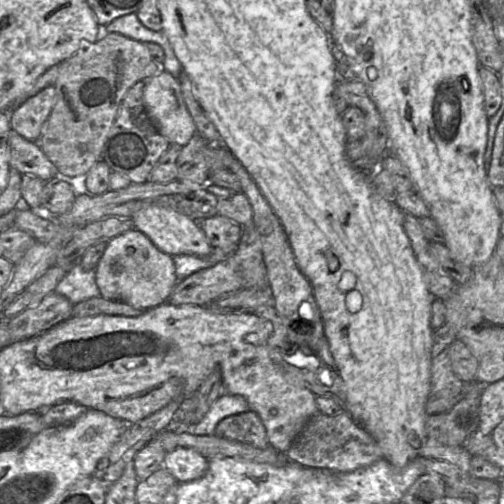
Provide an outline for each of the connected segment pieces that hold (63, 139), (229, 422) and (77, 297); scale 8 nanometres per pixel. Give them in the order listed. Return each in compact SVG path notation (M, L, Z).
M109 33L103 39L83 46L58 66L59 72L54 81L55 102L42 126L37 144L62 178L77 182L101 159L106 139L128 90L137 81L148 80L157 74L160 65L152 60L143 42L119 33Z
M253 411L224 418L218 423L214 435L250 444L256 448L269 445L266 429L260 417Z
M79 262L68 269L54 292L65 296L73 305L90 298L100 297L95 271L83 269Z

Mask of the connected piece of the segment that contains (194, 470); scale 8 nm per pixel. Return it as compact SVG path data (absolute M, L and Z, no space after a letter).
M181 447L167 453L162 468L167 469L179 483L189 482L206 473L208 461L196 450Z

